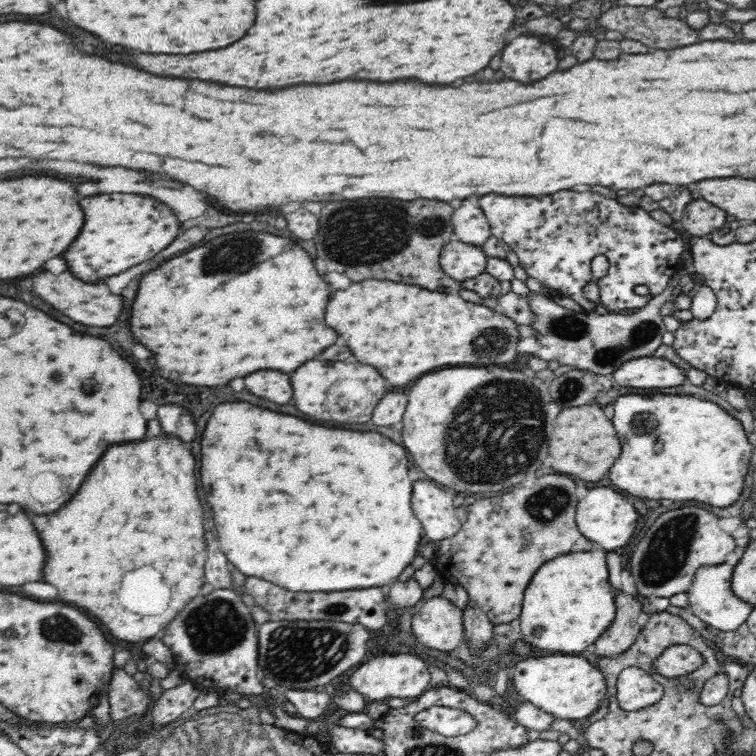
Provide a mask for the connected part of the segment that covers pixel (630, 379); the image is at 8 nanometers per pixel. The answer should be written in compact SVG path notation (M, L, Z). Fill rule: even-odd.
M643 356L623 362L618 370L612 372L615 383L632 388L672 388L688 382L684 370L664 357Z

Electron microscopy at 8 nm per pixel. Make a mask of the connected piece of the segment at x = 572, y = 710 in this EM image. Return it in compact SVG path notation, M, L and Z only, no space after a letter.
M540 653L518 662L510 676L513 677L514 689L522 699L555 719L586 720L596 714L598 704L607 695L606 680L602 672L585 657Z

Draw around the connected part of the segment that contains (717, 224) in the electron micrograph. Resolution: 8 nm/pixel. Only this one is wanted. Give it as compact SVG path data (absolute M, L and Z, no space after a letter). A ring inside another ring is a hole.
M694 200L683 210L680 224L693 236L705 237L726 226L726 212L706 200Z

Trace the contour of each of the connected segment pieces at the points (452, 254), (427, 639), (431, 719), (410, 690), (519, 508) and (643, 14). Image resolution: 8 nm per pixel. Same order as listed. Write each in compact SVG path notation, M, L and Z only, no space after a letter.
M454 239L442 248L439 263L446 275L461 283L484 273L488 258L480 246Z
M432 597L413 614L411 632L420 644L450 653L464 642L463 610L446 597Z
M431 706L421 710L415 717L417 725L446 737L470 734L478 721L467 710L449 706Z
M393 654L392 656L378 656L370 658L368 662L356 668L348 680L354 691L360 692L372 701L386 702L391 698L418 698L430 688L431 675L426 662L412 654Z
M546 474L542 478L536 480L536 484L532 488L512 488L510 492L502 494L502 496L494 496L494 498L482 498L476 500L470 506L458 506L456 514L461 522L460 530L454 536L445 538L438 542L438 551L433 559L436 567L436 575L442 576L445 583L460 585L469 594L469 600L480 608L487 615L489 621L495 624L508 624L512 620L519 618L523 605L524 591L534 576L536 570L540 568L540 564L560 556L560 554L568 554L569 552L591 551L596 548L596 544L584 537L579 528L576 528L574 522L574 514L576 514L576 504L578 504L578 496L576 496L576 484L568 478L568 476L560 476L560 474Z
M654 5L649 7L612 7L602 13L595 23L600 24L607 30L618 31L624 38L641 42L652 50L685 47L700 41L698 31L688 26L684 19L666 17L664 11L654 7Z

